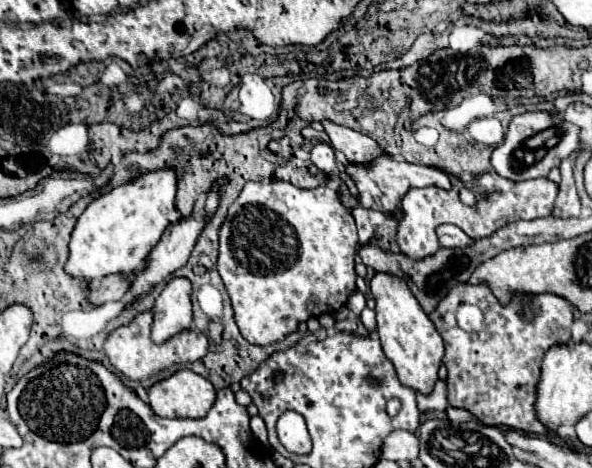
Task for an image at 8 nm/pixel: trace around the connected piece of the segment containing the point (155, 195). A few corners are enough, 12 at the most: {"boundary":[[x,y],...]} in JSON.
{"boundary":[[174,167],[80,215],[66,273],[132,273],[176,209]]}

